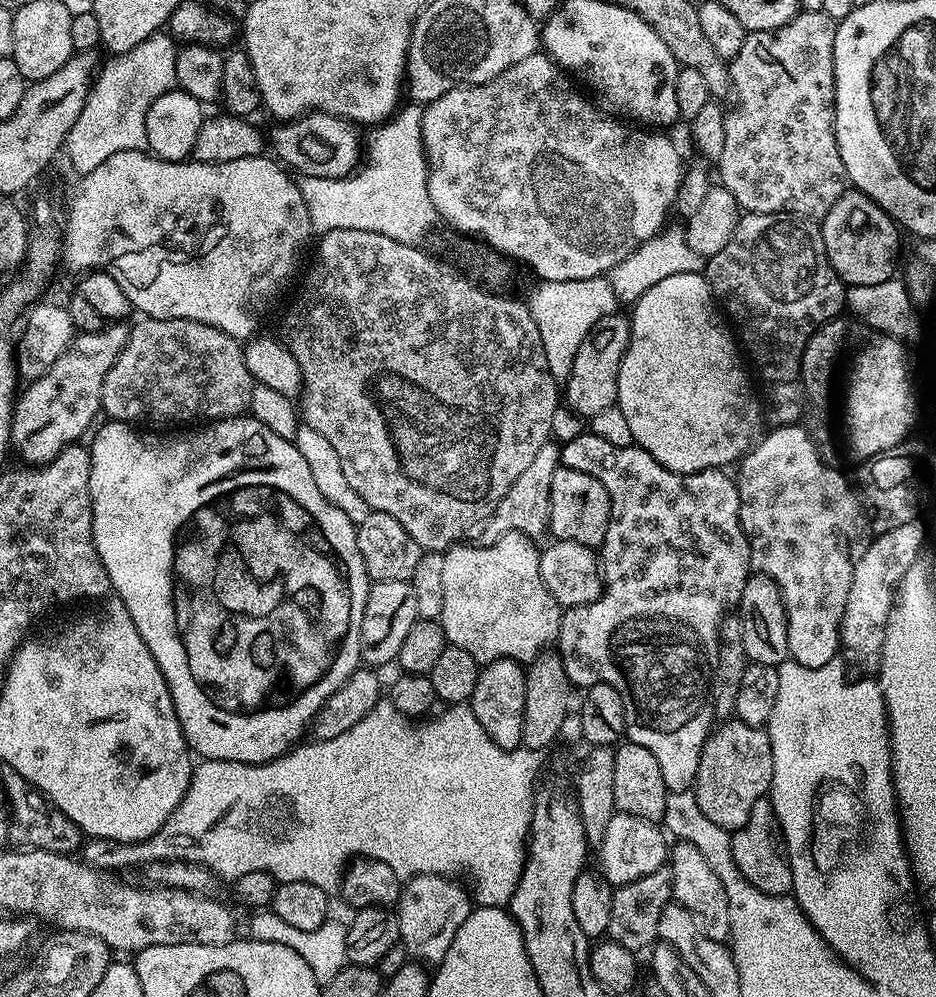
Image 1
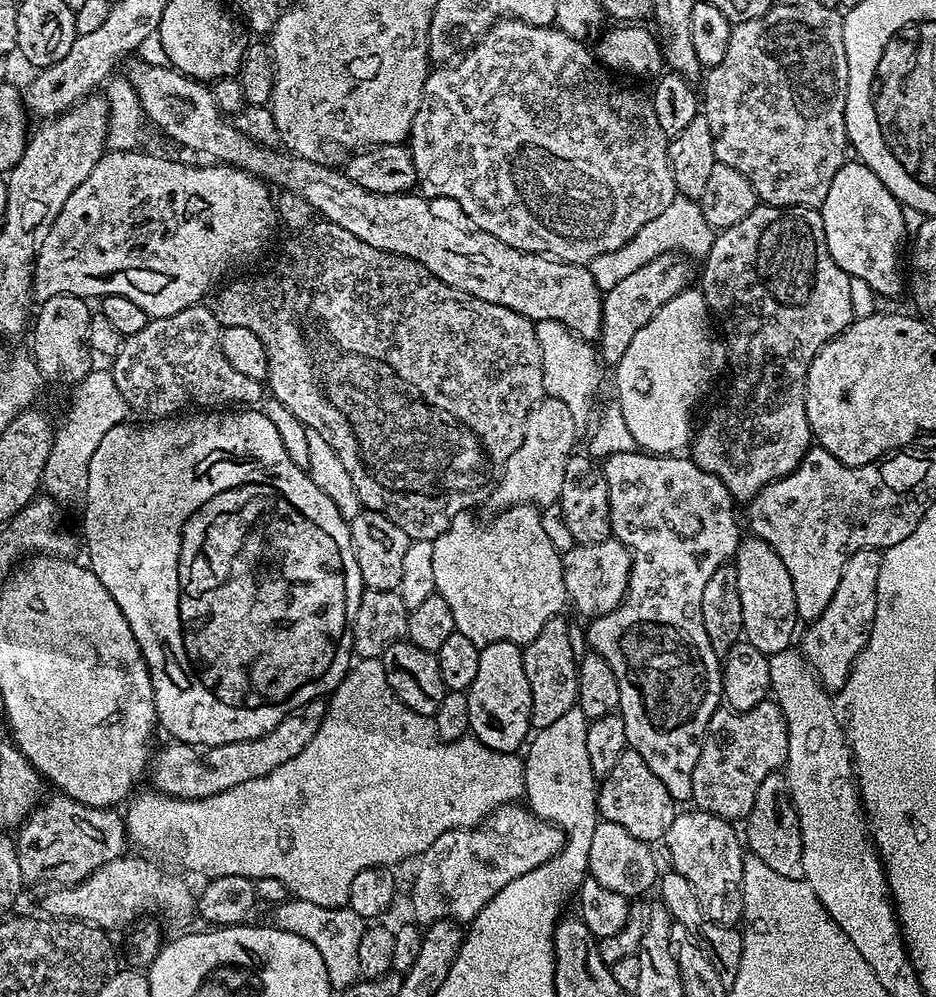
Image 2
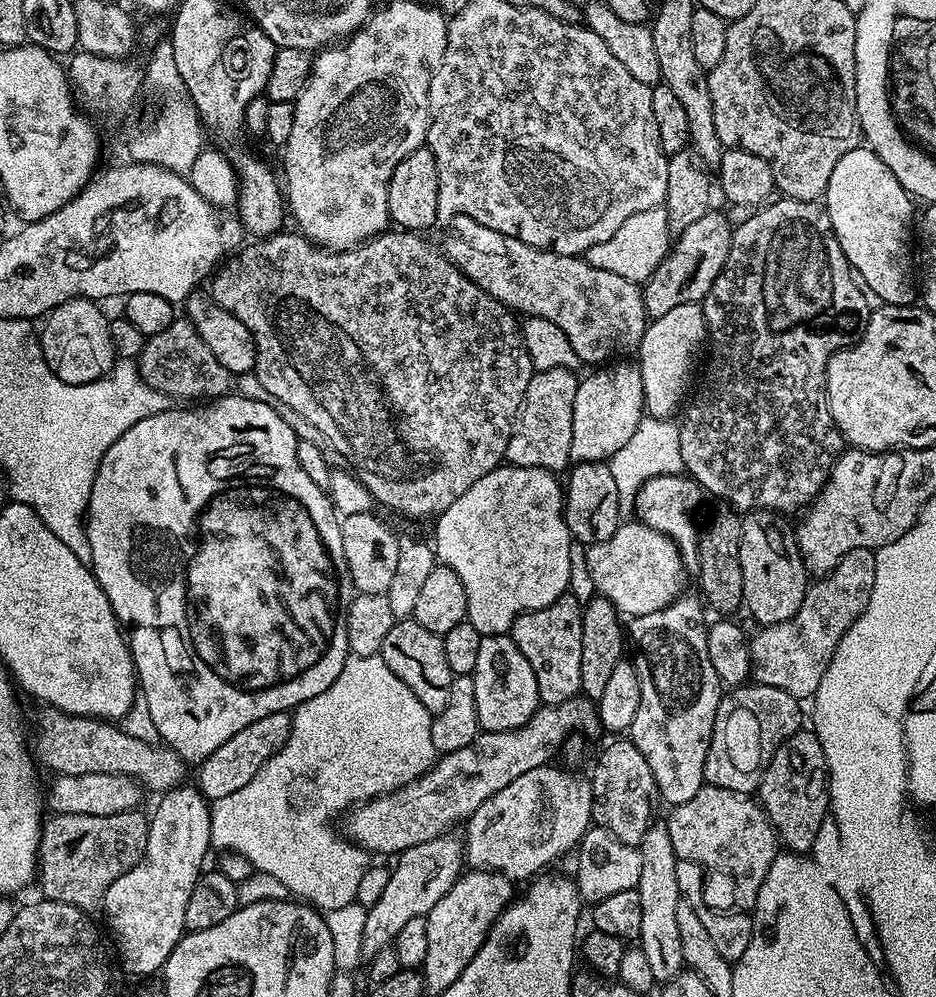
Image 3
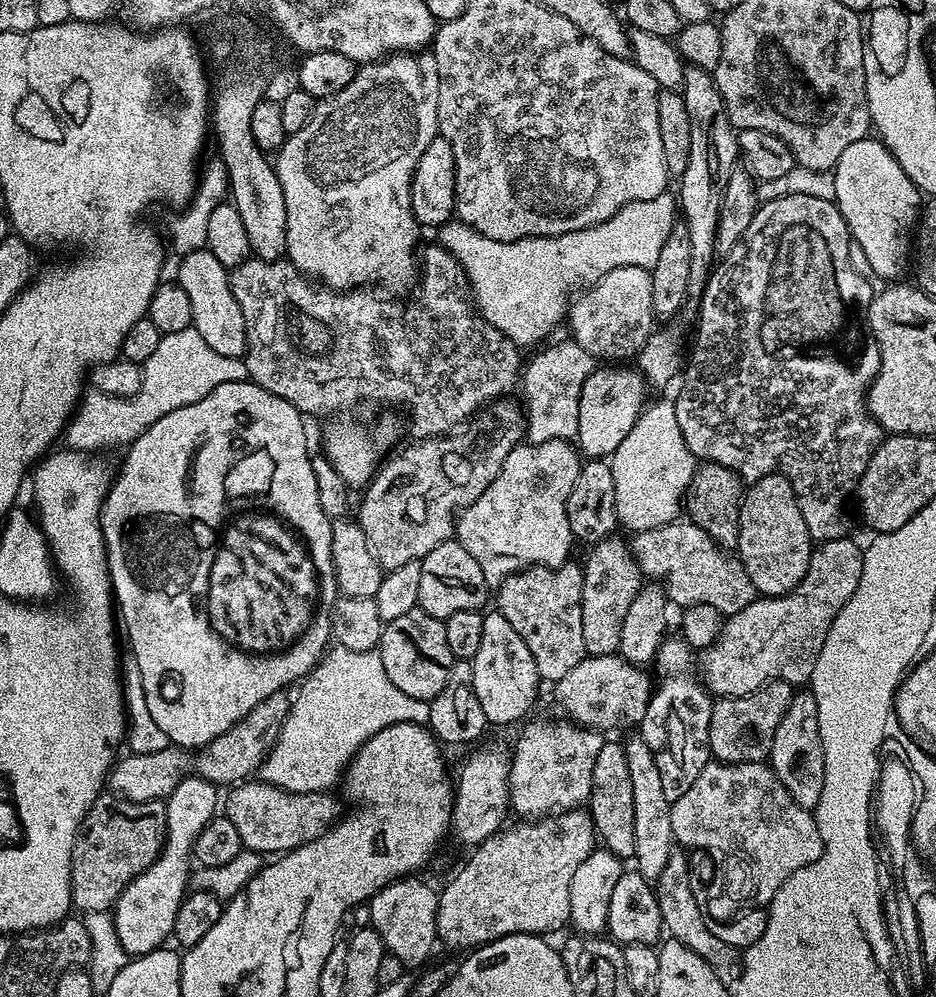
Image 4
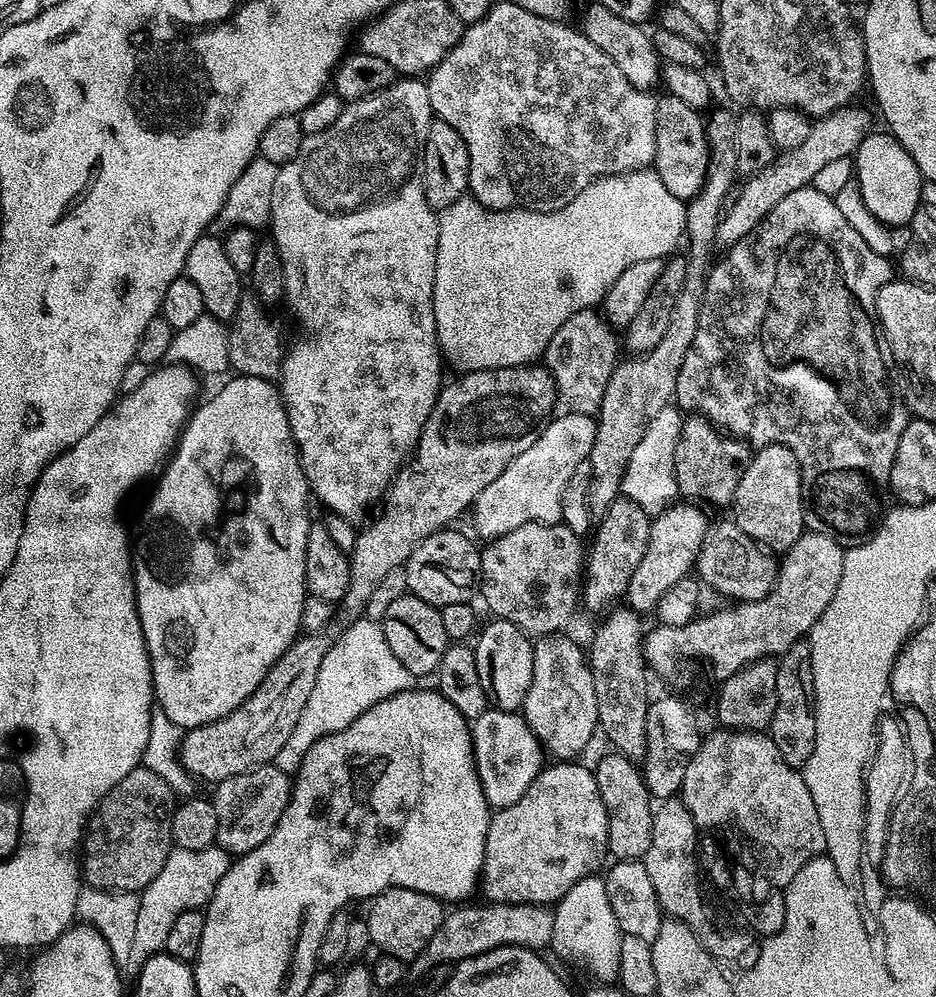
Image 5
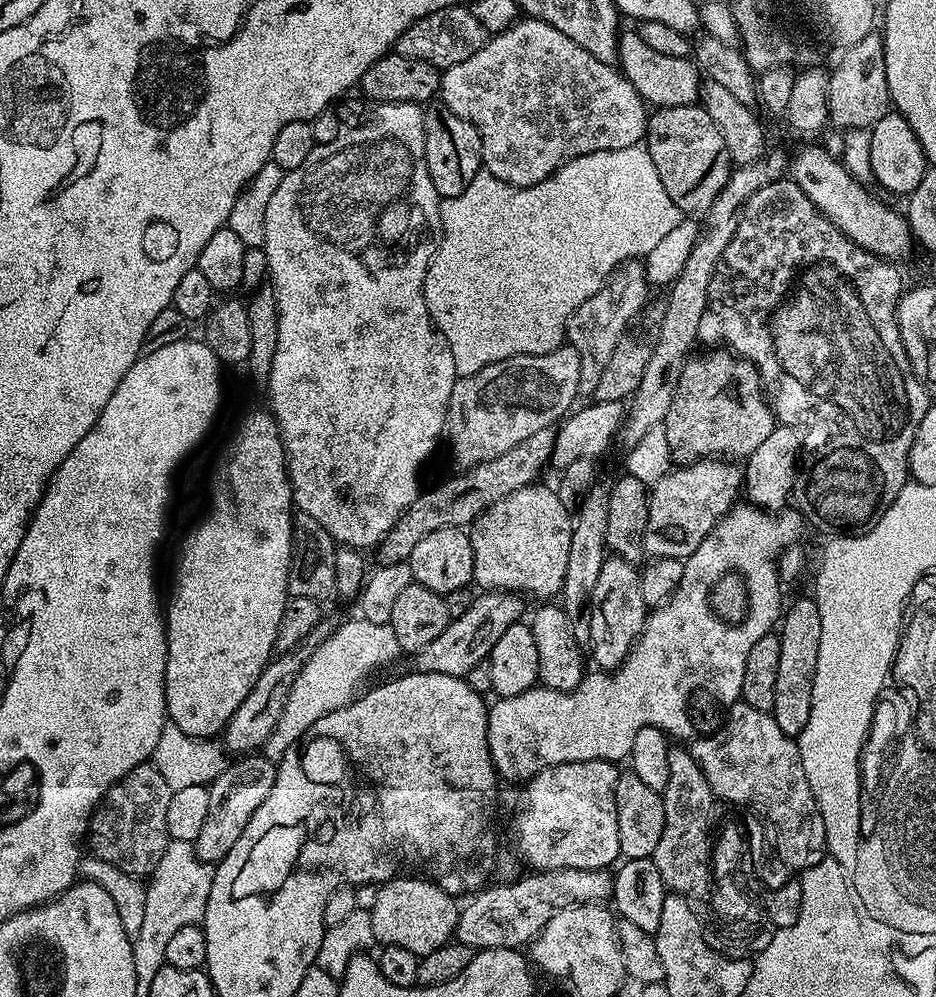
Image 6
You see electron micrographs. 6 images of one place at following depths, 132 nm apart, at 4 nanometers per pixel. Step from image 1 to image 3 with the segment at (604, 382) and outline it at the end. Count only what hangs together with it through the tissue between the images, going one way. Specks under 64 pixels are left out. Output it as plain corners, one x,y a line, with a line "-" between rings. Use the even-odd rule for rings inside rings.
713,210
702,214
698,222
692,223
680,236
675,237
667,256
642,284
644,305
649,317
667,314
674,310
674,306
704,301
706,294
712,291
718,274
726,266
726,258
730,258
733,227
733,221
728,221
719,210

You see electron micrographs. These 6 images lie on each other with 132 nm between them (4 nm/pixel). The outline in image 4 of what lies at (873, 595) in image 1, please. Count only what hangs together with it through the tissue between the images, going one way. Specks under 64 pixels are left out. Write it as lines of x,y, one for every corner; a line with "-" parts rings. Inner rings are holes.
848,536
817,543
810,558
810,566
802,582
798,582
794,590
781,596
760,596
754,602
750,602
746,610
738,610
738,614
725,619
716,641
703,649
698,656
698,676
704,687
713,697
723,698
748,696
776,680
785,680
787,684
793,686
807,685
812,679
814,662
818,662
822,642
826,642
826,634
830,634
830,626
838,610
842,610
842,606
850,602
850,594
858,590
858,578
862,578
863,561
861,545
856,545

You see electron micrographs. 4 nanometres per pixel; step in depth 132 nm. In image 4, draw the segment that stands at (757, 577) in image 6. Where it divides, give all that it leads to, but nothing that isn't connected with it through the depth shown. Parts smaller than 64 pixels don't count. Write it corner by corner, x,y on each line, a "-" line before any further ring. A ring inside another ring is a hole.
484,748
469,758
454,784
451,835
467,846
478,846
495,832
501,831
504,815
509,815
508,765
509,753
496,748

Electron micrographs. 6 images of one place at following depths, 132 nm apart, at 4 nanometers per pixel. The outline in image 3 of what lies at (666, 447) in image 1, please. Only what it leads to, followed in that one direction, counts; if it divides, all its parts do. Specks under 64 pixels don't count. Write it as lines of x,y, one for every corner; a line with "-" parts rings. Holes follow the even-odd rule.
700,304
674,306
674,310
655,317
649,323
638,349
640,355
638,365
642,374
642,390
647,415
668,418
673,415
672,411
676,407
677,409
681,407
689,391
688,375
692,372
692,359
695,358
700,343
705,343
705,340
704,309

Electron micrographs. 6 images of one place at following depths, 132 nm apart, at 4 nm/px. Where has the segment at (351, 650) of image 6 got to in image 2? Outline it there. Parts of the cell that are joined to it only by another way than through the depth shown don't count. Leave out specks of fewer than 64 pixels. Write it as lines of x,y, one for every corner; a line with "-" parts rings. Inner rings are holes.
357,659
344,675
343,682
331,693
322,718
322,726
318,726
318,734
310,738
306,750
302,750
298,758
290,758
286,766
278,766
278,770
270,770
270,774
262,778
253,778
251,782
242,782
242,786
234,786
234,790
222,790
222,794
214,794
201,800
179,800
173,796
165,796
162,792
148,790
140,800
140,808
132,808
126,812
126,827
128,839
133,845
140,847
137,849
147,850
149,853
177,852
181,862
190,871
205,872
205,877
246,876
253,882
262,878
278,878
278,882
285,884
289,893
297,900
314,902
322,907
343,908
348,903
350,885
354,883
357,874
362,874
362,870
397,866
396,864
410,859
411,856
419,858
432,845
434,838
438,838
438,834
446,834
446,830
455,828
475,828
490,816
495,808
517,803
523,796
524,762
516,752
491,752
471,734
461,737
460,740
444,743
436,735
436,728
429,717
410,710
396,696
390,682
386,682
383,659

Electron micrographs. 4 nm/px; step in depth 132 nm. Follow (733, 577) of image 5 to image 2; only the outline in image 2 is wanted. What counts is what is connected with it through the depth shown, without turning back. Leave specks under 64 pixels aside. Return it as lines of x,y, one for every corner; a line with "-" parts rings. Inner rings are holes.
611,539
593,544
576,544
562,556
562,578
568,604
576,607
587,618
604,616
624,603
628,592
628,579
632,573
632,553
621,540

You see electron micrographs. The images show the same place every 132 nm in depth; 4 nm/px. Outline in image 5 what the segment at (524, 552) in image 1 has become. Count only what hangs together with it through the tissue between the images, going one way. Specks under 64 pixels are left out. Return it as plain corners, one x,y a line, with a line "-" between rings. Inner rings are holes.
566,412
549,420
534,446
522,450
522,454
518,454
518,458
507,464
502,474
498,474
498,478
478,494
470,509
471,531
481,541
487,542
510,534
510,530
518,530
518,526
523,524
557,523
562,490
566,490
566,482
570,482
574,470
578,470
578,462
588,459
595,437
595,419
586,414

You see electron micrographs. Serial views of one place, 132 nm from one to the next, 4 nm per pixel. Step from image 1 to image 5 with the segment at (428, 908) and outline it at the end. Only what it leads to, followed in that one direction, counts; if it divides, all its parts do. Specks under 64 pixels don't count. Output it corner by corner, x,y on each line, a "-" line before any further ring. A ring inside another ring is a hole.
568,634
539,637
539,639
535,641
532,653
534,654
534,674
530,678
530,690
524,699
524,707
522,709
524,721
528,723
532,733
539,738
541,748
544,749
545,753
547,753
549,757
555,758
560,762
575,761
577,757
579,757
576,755
578,755
579,752
591,742
592,735
597,735
598,725
600,723
600,719
598,718
598,694
594,694
594,674
592,673
592,666
588,662
585,649
583,647
580,649
579,646
576,645
570,637
568,637

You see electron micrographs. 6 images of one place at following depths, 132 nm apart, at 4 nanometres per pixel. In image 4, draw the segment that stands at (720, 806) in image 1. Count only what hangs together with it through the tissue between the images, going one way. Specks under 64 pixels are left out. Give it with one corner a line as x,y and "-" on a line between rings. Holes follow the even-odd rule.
776,680
748,696
725,696
712,705
710,714
709,753
721,764
755,764
769,759
774,730
792,701
793,685

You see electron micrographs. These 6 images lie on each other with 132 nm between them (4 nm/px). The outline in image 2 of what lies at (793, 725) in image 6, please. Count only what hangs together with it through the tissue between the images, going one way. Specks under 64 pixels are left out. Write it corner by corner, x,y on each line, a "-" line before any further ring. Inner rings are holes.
784,774
767,776
758,786
758,798
754,798
754,806
746,818
748,824
748,840
746,836
746,848
752,856
762,858
770,870
782,874
782,878
801,879
804,875
802,870
802,830
796,817
796,808
792,804
792,794
788,790
788,777

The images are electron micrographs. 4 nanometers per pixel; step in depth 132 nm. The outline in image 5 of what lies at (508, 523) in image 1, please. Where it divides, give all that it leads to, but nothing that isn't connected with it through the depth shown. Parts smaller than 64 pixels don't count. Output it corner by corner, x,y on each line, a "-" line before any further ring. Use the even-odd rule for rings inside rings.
587,308
562,322
558,334
550,338
550,346
546,346
542,357
543,367
554,378
557,413
591,417
599,413
602,394
606,394
606,386
618,363
616,344
618,348
617,333
599,311

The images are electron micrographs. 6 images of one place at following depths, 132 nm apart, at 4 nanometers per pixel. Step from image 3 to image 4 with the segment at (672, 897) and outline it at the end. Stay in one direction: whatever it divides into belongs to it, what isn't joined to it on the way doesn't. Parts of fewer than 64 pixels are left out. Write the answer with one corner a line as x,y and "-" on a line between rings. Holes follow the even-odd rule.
633,734
629,740
623,741
623,745
626,764
630,769
630,786
634,789
634,868
649,882
655,882
674,850
670,826
672,805
664,793
662,777
658,775
658,762
654,762
654,754
650,746
646,746
643,736

